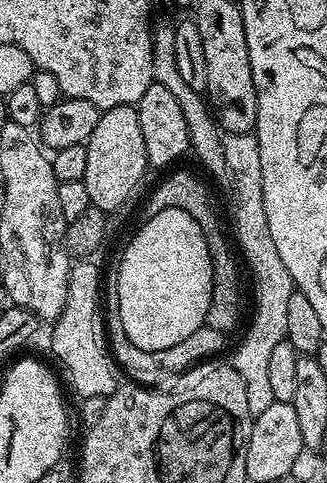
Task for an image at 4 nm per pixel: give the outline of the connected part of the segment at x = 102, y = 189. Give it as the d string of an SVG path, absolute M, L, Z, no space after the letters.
M118 105L101 110L98 126L90 133L86 149L84 184L90 193L92 206L105 213L113 213L136 191L136 186L150 171L146 157L146 140L142 138L142 125L138 122L135 106Z

